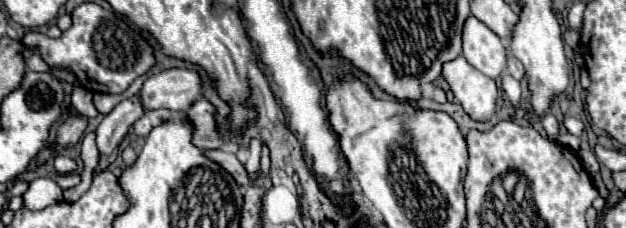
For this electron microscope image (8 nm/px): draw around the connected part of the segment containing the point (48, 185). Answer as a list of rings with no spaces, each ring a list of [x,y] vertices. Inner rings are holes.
[[[39,177],[31,181],[27,193],[23,195],[27,209],[45,209],[51,203],[63,201],[63,189],[49,177]]]

